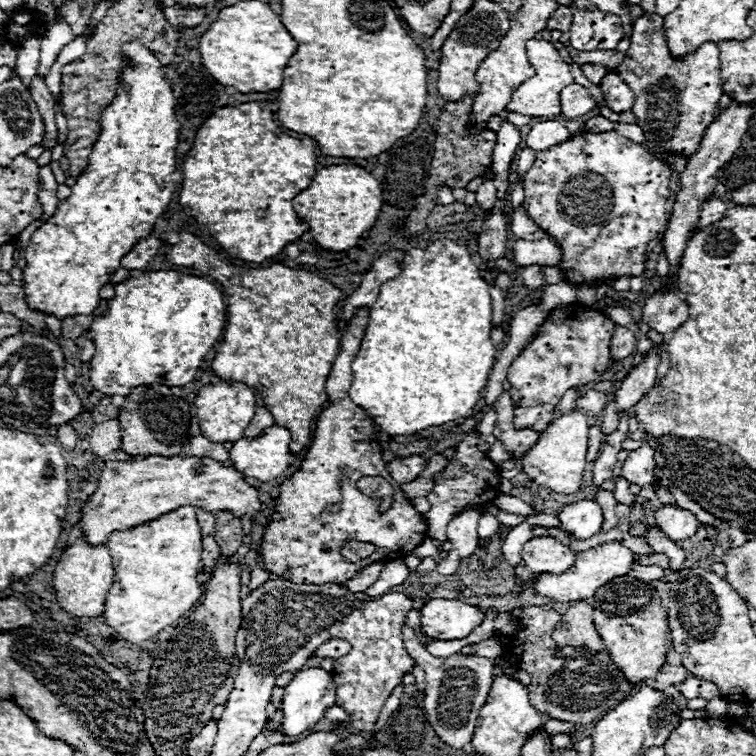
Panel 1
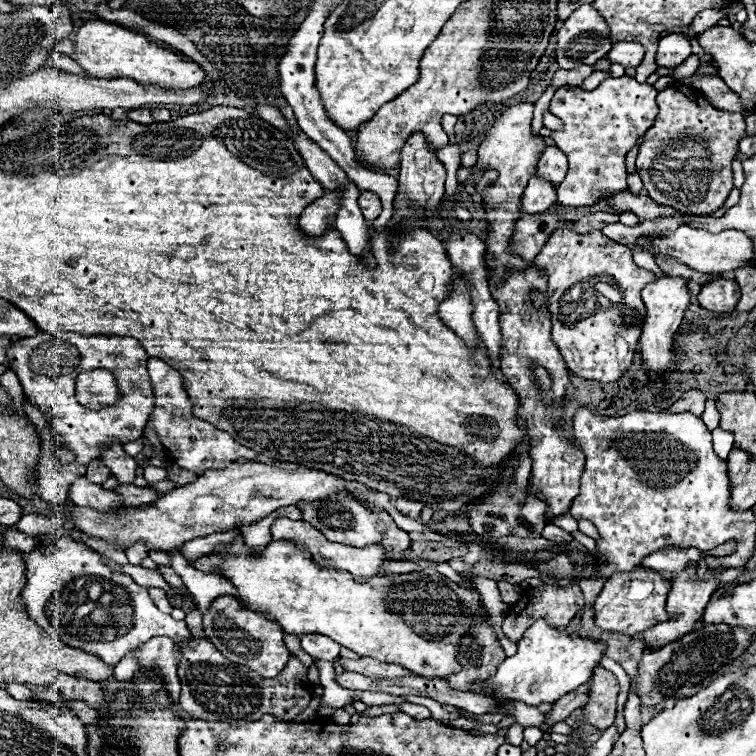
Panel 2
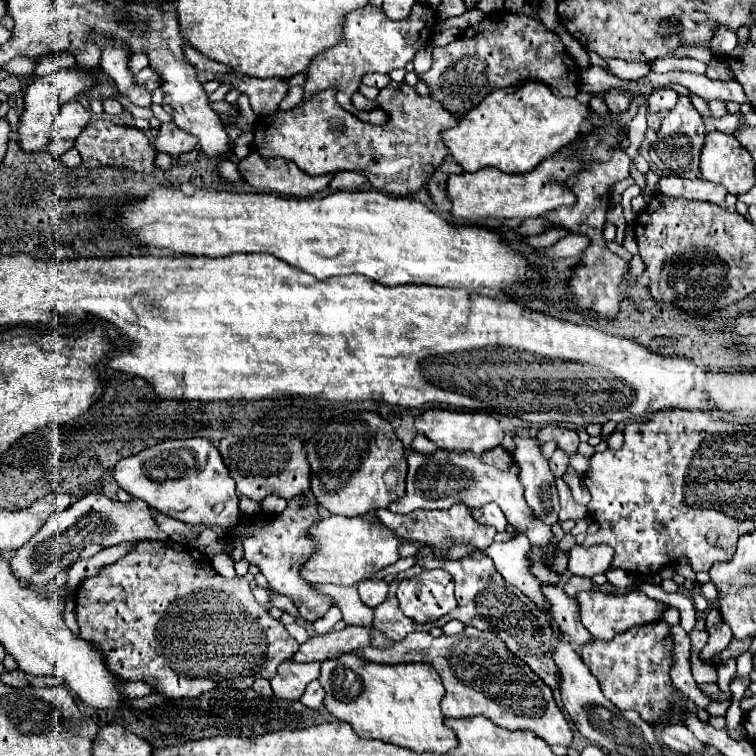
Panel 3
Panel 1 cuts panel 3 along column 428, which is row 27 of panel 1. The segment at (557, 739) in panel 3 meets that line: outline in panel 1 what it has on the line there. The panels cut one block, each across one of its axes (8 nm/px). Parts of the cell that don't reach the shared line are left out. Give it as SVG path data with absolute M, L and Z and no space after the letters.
M644 14L634 22L630 48L624 62L614 68L614 72L630 84L636 96L632 112L648 138L648 144L644 144L646 150L662 158L664 152L692 156L700 148L702 136L714 120L714 112L722 96L718 64L718 46L714 42L704 42L694 54L676 60L666 42L664 20L652 20L652 14Z

